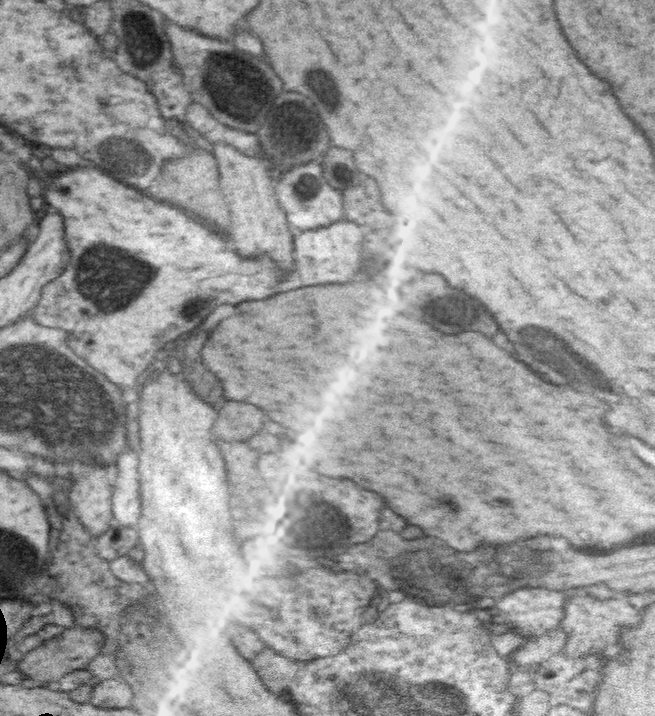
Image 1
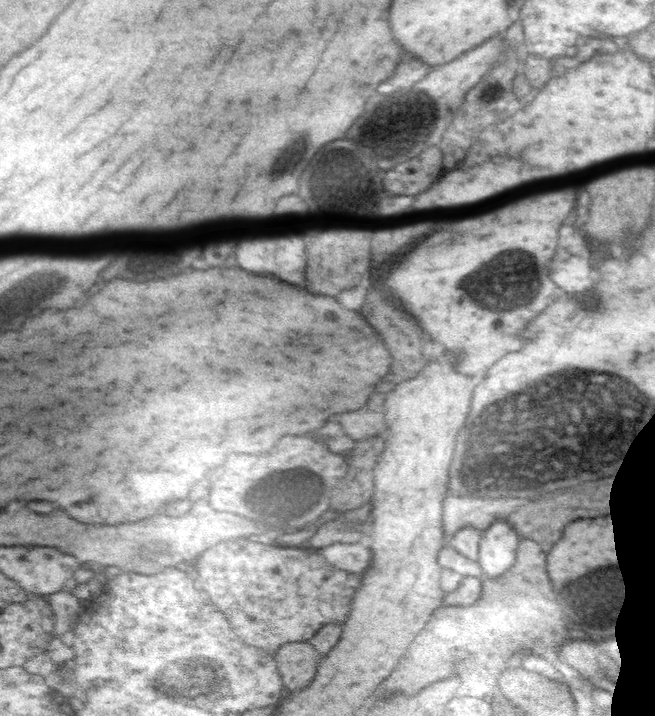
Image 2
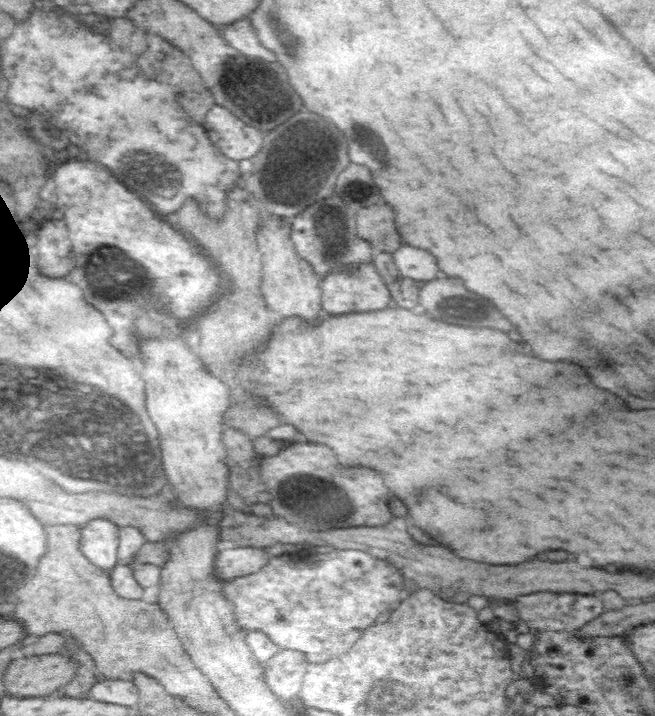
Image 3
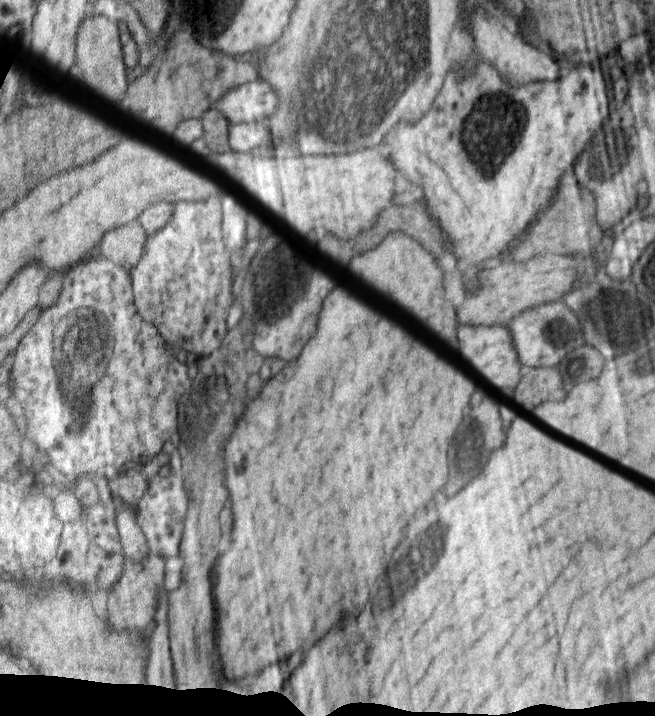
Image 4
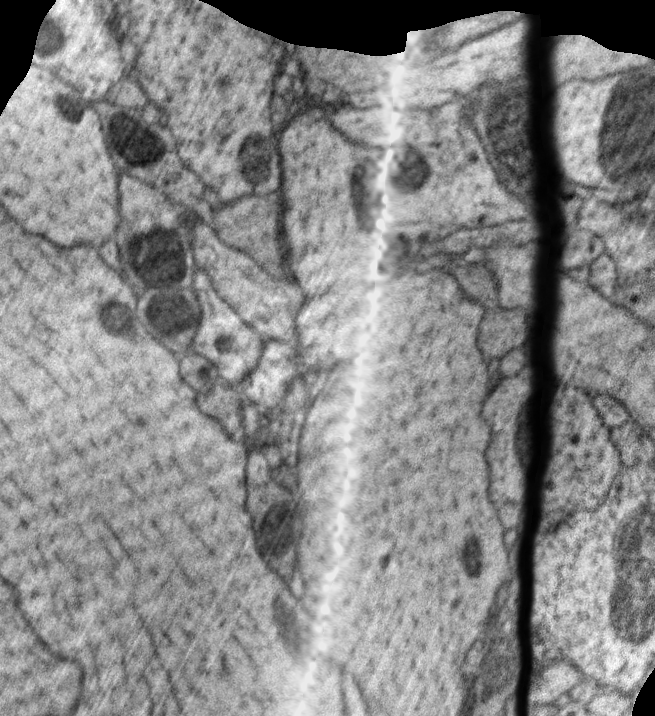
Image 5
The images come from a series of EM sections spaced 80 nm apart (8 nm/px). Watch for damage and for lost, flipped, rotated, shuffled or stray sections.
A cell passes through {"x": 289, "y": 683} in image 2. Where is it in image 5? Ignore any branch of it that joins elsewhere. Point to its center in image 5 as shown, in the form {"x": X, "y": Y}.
{"x": 637, "y": 447}

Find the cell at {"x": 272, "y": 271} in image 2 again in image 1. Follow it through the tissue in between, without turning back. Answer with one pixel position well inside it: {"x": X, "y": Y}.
{"x": 333, "y": 255}

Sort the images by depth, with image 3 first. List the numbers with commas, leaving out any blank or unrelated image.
3, 2, 4, 1, 5

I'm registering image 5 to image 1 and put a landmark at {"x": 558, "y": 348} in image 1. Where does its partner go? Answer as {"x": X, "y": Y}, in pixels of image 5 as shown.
{"x": 285, "y": 639}

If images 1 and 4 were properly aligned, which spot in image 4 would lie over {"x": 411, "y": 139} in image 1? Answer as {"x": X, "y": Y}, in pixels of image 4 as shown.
{"x": 605, "y": 435}

